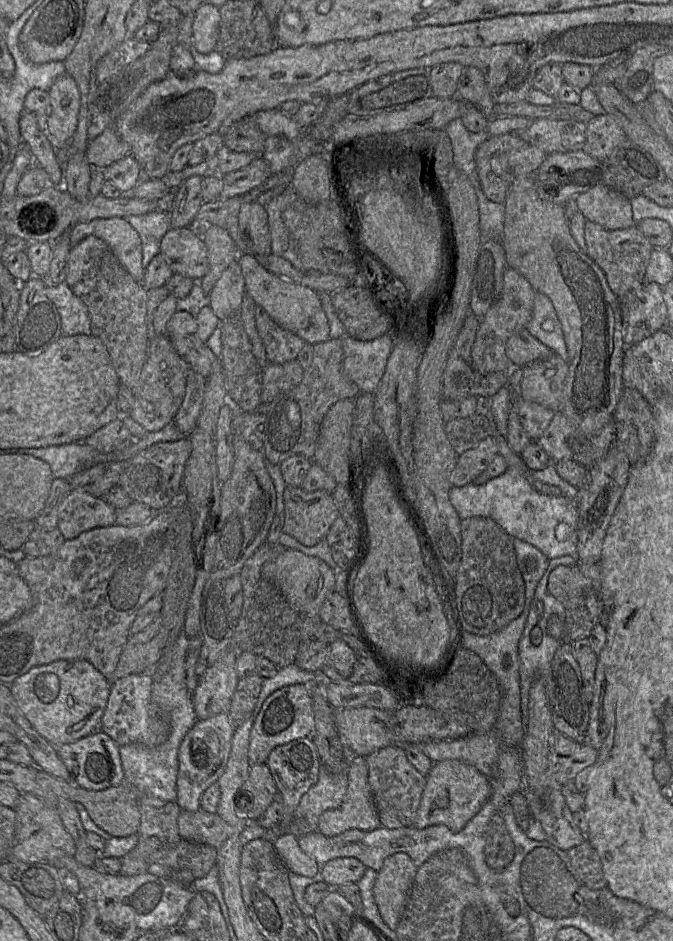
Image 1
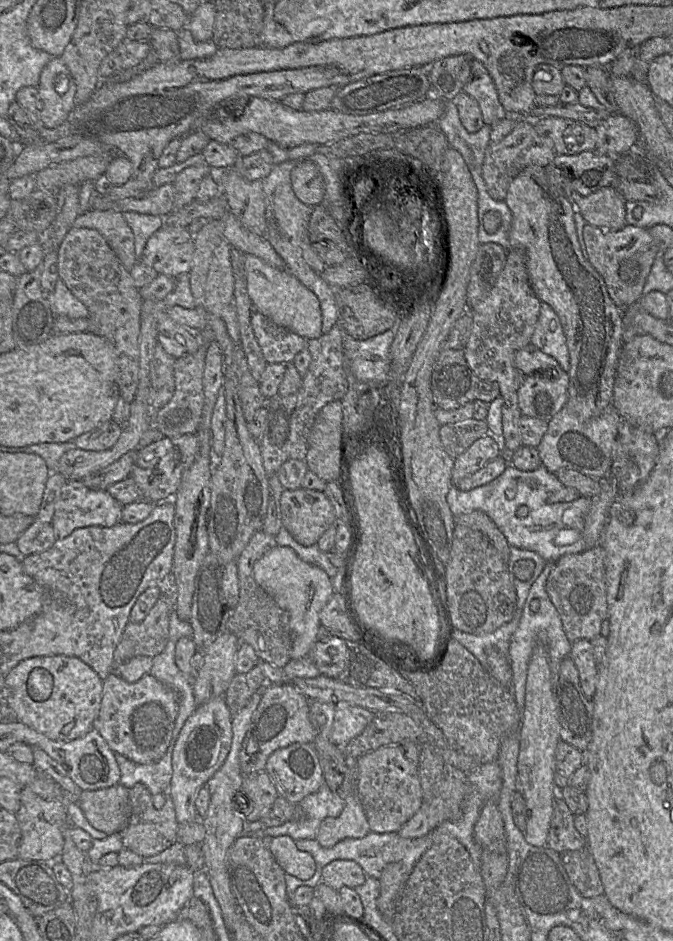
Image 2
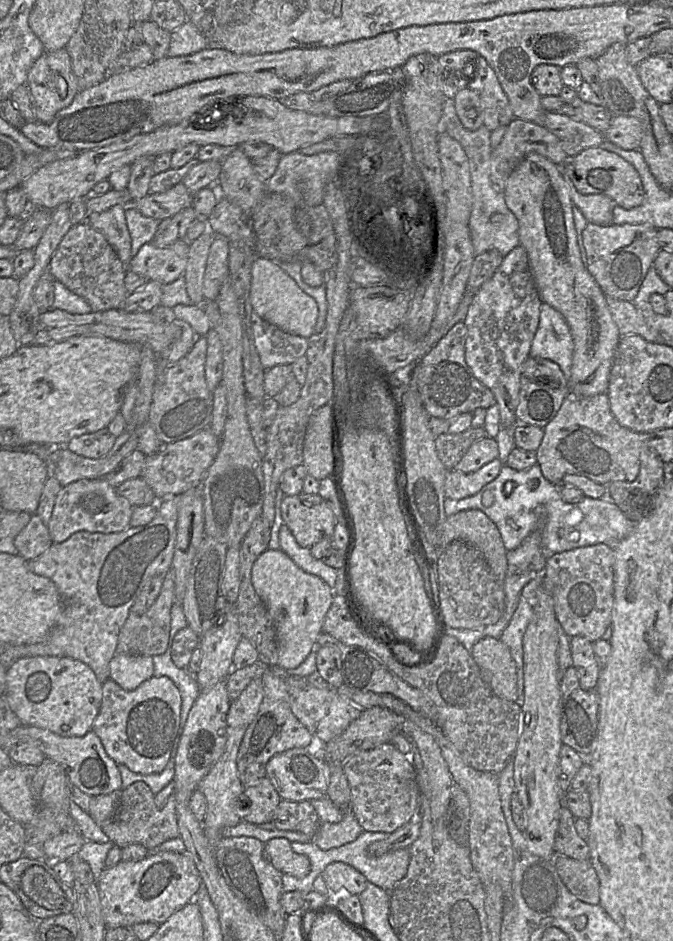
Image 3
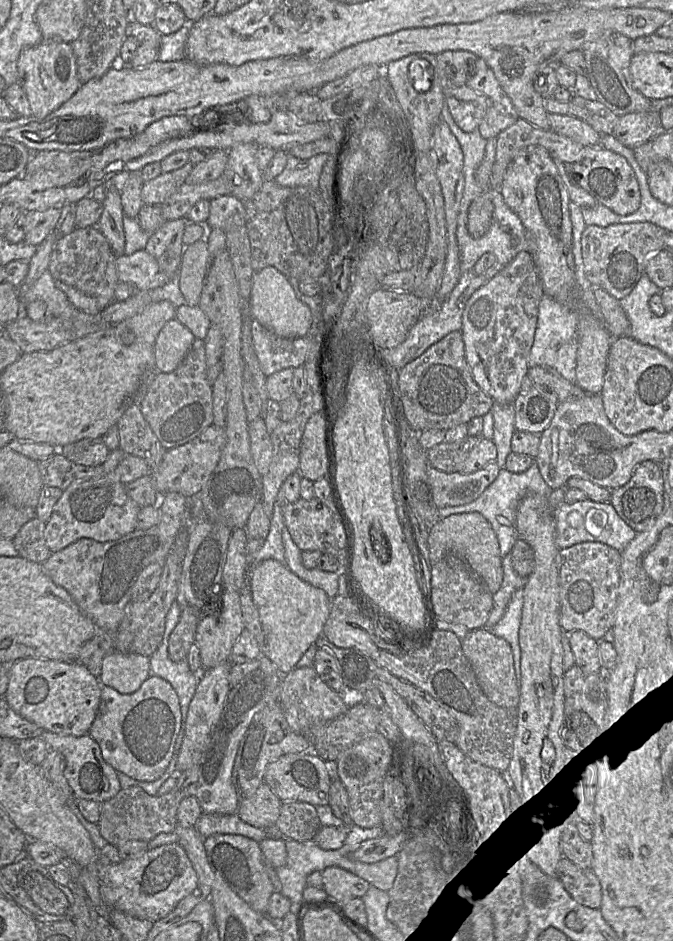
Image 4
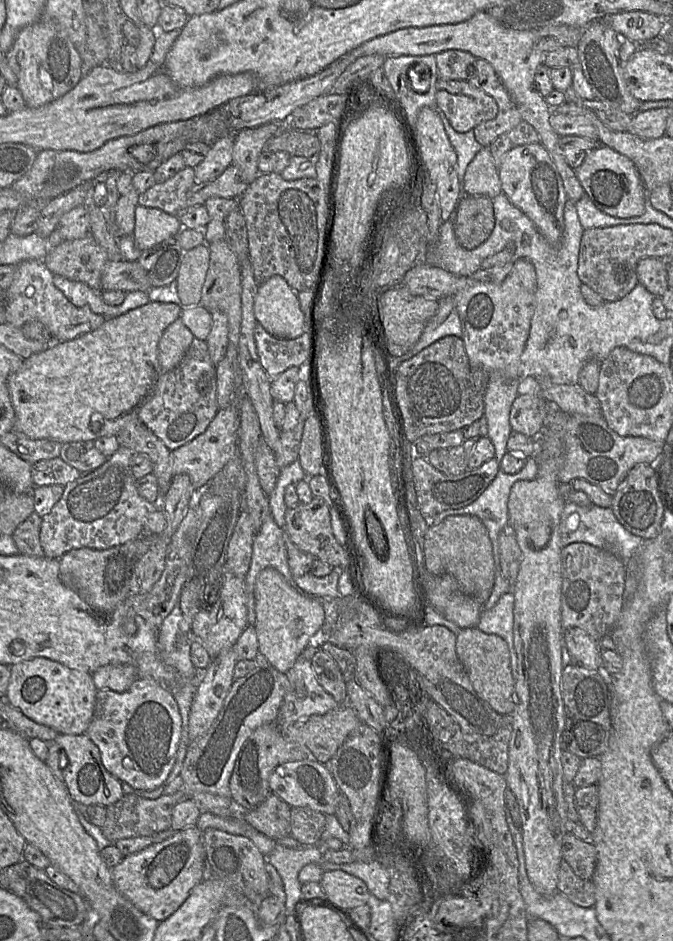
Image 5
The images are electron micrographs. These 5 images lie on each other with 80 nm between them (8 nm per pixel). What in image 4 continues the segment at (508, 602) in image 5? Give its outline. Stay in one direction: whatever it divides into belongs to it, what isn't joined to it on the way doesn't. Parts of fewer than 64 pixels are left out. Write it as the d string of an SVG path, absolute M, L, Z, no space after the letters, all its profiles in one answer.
M523 588L517 589L502 616L502 618L489 631L496 637L503 638L511 647L515 668L515 679L518 688L521 681L521 649L519 646L519 628L523 608Z

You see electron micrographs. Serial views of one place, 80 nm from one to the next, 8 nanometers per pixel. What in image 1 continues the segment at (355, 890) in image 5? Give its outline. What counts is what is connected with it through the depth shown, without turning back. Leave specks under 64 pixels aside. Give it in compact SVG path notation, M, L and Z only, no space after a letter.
M339 857L325 863L322 876L331 888L339 888L346 883L357 883L365 871L365 865L357 858Z

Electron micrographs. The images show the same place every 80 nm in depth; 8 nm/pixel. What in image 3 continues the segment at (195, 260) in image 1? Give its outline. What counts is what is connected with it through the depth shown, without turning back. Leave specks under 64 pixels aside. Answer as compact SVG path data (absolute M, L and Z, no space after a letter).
M182 239L166 248L146 243L126 264L126 272L130 270L162 285L170 284L185 271L190 243Z

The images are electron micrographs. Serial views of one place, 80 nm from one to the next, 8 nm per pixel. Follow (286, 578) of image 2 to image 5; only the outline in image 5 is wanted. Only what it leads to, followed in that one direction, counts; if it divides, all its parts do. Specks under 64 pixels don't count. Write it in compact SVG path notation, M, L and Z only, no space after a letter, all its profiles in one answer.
M267 567L256 578L255 589L255 630L259 652L269 664L282 673L287 673L303 650L317 640L317 633L322 628L325 613L321 602L315 596L299 594L289 585L282 574Z

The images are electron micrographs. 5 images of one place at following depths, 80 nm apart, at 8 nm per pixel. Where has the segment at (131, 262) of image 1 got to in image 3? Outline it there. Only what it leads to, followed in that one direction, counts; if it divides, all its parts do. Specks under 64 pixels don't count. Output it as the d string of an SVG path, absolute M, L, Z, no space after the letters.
M115 205L101 213L90 213L85 222L104 235L120 261L126 266L132 256L125 209L124 205Z

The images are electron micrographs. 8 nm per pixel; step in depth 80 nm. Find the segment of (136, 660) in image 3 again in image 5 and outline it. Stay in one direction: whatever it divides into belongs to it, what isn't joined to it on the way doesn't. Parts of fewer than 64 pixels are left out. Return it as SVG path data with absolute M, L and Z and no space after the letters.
M105 665L92 674L93 682L98 691L112 690L117 693L127 691L138 678L133 665Z

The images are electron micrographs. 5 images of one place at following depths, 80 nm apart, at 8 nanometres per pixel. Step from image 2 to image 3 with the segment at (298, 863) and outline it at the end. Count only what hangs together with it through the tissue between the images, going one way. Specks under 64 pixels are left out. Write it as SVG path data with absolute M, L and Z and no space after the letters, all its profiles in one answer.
M284 837L273 838L264 843L264 852L272 865L283 874L304 878L310 872L309 858L294 852L291 841Z

